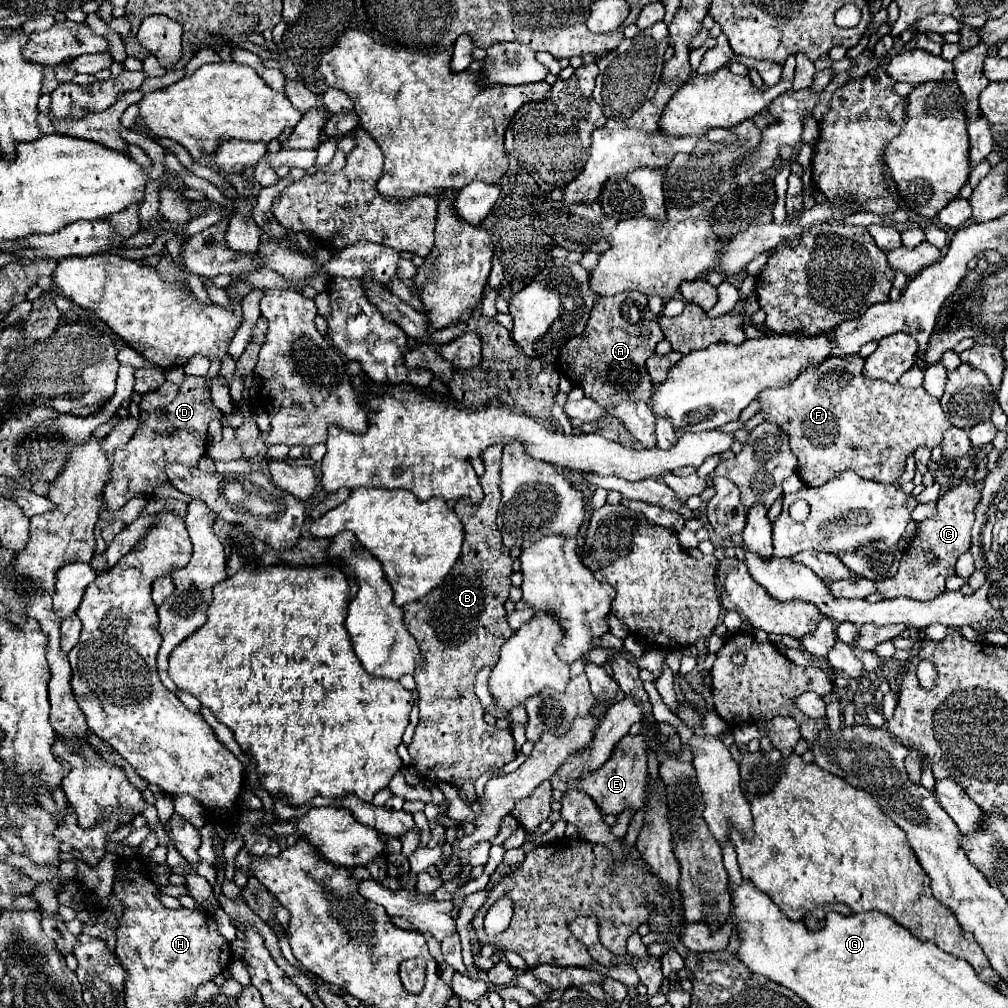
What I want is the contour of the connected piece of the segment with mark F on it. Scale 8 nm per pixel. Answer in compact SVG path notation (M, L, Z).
M848 354L844 358L828 358L824 364L806 368L792 384L784 388L770 388L760 392L756 398L760 402L760 412L766 422L780 426L790 438L790 450L798 458L798 476L808 486L826 484L832 476L842 470L852 470L862 478L894 484L904 472L906 458L916 452L918 446L934 448L942 442L944 432L952 426L948 424L940 402L924 388L902 388L900 384L870 380L862 374L864 358L858 354Z

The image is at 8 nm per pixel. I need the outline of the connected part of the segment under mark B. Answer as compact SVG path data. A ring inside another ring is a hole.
M494 444L482 454L486 466L484 476L480 478L484 490L482 504L472 506L468 498L460 498L454 506L454 512L464 526L460 560L438 588L416 602L402 606L404 624L416 638L424 656L422 668L414 676L418 686L420 722L408 752L416 762L414 768L436 784L448 782L458 786L466 780L476 780L484 772L498 770L516 758L512 732L486 724L482 718L484 706L474 694L476 674L482 666L496 664L500 646L514 634L504 610L514 570L510 552L502 544L496 526L496 510L500 504L500 452L502 446Z

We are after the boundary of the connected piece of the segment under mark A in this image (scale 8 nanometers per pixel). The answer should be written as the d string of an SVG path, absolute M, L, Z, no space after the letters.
M622 292L610 298L598 298L592 306L586 330L568 340L560 350L558 368L600 406L616 406L622 400L650 402L652 378L648 376L646 360L654 356L654 348L662 338L658 316L650 312L644 294Z

